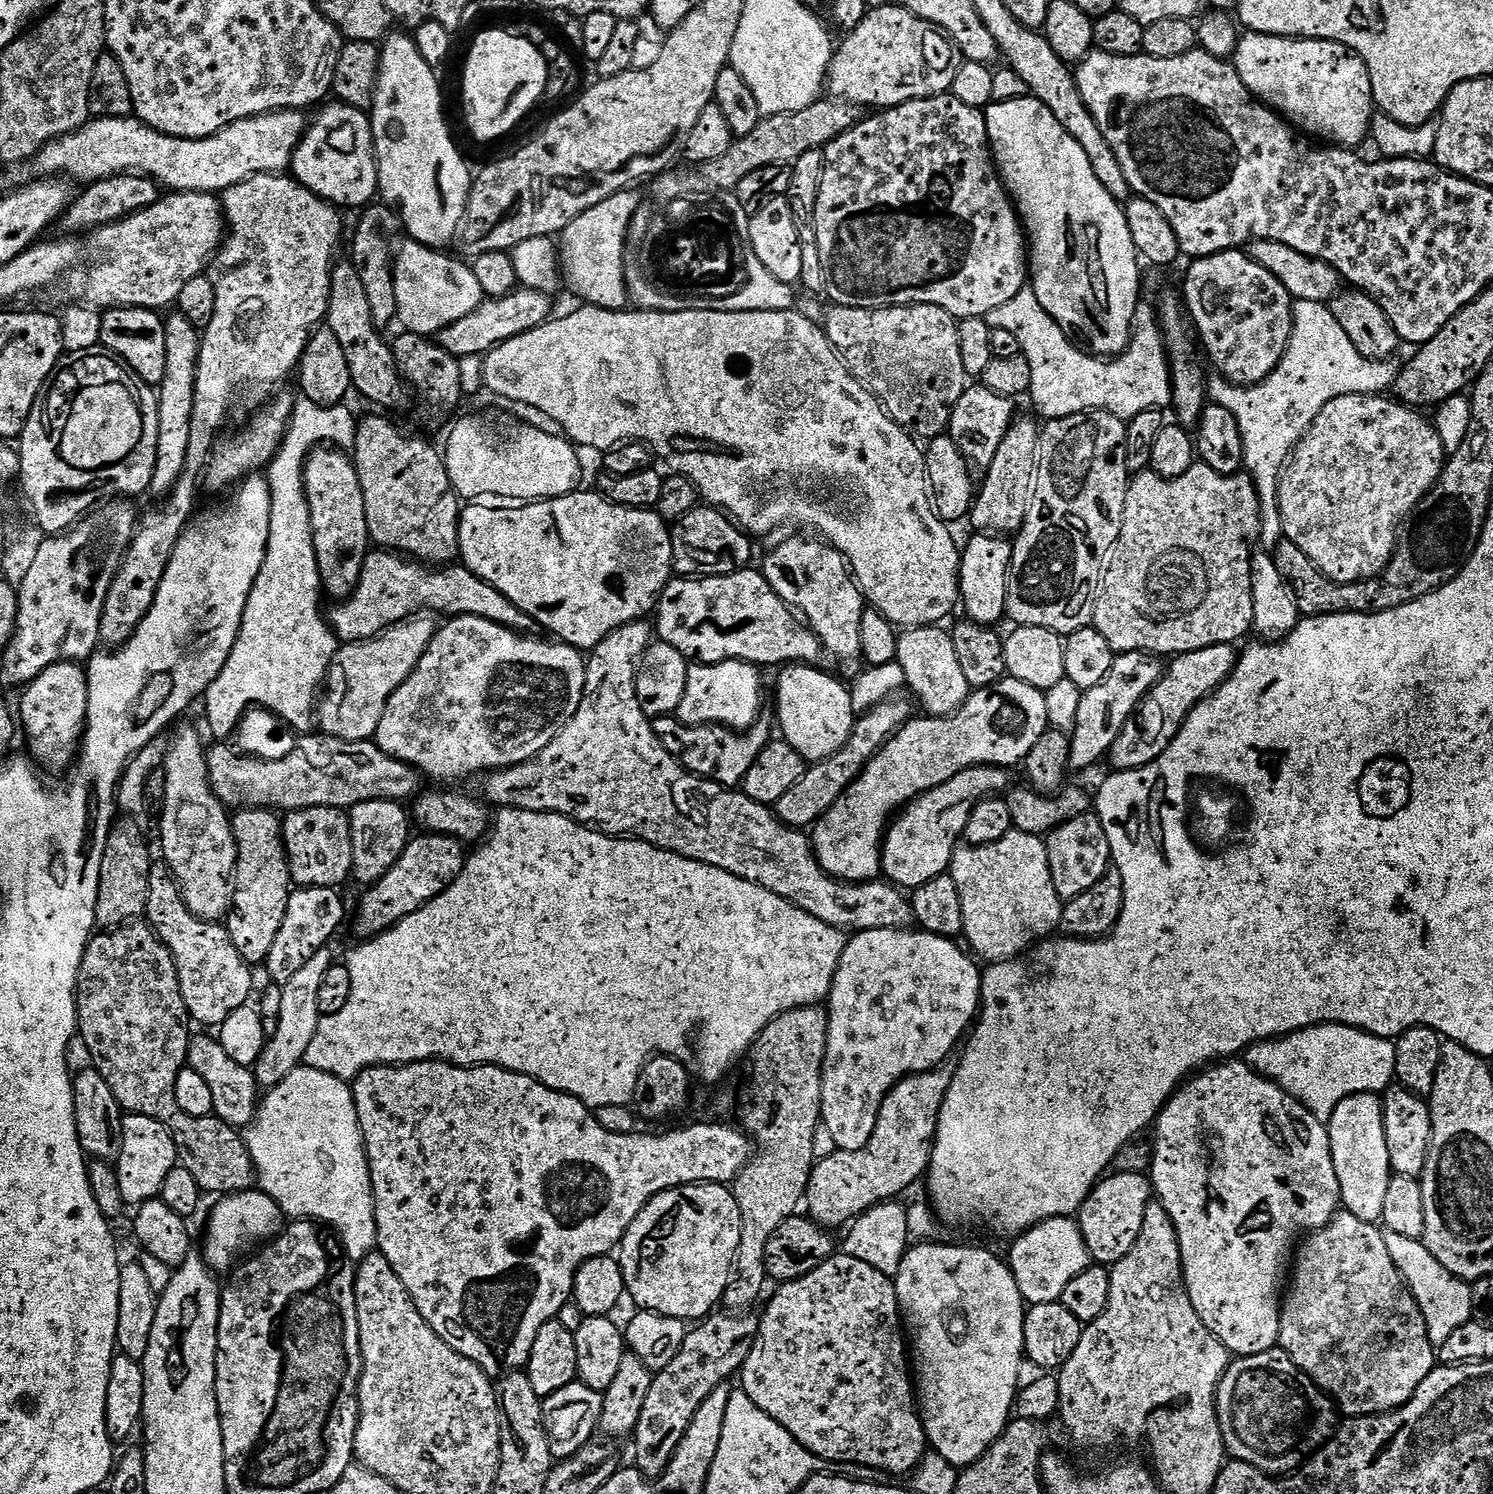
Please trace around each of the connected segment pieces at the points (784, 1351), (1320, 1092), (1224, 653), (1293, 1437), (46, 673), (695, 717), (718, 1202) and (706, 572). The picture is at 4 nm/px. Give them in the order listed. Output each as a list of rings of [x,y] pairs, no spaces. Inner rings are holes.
[[[833,1254],[829,1260],[822,1262],[822,1266],[818,1266],[818,1270],[810,1270],[810,1274],[781,1283],[777,1288],[780,1289],[773,1294],[772,1301],[768,1305],[765,1303],[764,1312],[759,1313],[760,1329],[754,1346],[738,1373],[739,1387],[752,1399],[754,1406],[758,1406],[758,1410],[770,1414],[770,1418],[782,1425],[806,1450],[827,1460],[829,1465],[848,1464],[847,1466],[857,1468],[873,1468],[878,1474],[889,1472],[892,1476],[905,1475],[904,1477],[915,1472],[930,1445],[924,1433],[924,1423],[920,1420],[918,1397],[914,1391],[913,1377],[910,1375],[910,1356],[906,1351],[906,1336],[902,1331],[893,1277],[882,1274],[882,1270],[874,1270],[874,1266],[862,1262],[859,1258]]]
[[[1316,1024],[1313,1028],[1303,1028],[1285,1036],[1277,1036],[1274,1040],[1259,1040],[1257,1044],[1251,1044],[1247,1048],[1242,1059],[1259,1076],[1274,1082],[1279,1088],[1286,1090],[1290,1098],[1306,1106],[1306,1110],[1310,1110],[1314,1118],[1327,1122],[1334,1114],[1338,1102],[1342,1102],[1342,1098],[1350,1098],[1350,1094],[1367,1092],[1383,1094],[1393,1087],[1396,1078],[1395,1057],[1395,1043],[1387,1036],[1375,1036],[1345,1024]]]
[[[1236,644],[1206,646],[1206,650],[1194,650],[1171,657],[1160,681],[1144,695],[1132,717],[1126,722],[1122,734],[1114,742],[1110,753],[1112,768],[1118,772],[1133,772],[1135,768],[1154,762],[1168,749],[1186,718],[1208,696],[1216,691],[1234,670],[1238,659]]]
[[[1279,1350],[1235,1357],[1220,1379],[1216,1391],[1216,1413],[1224,1435],[1225,1453],[1231,1459],[1241,1460],[1269,1474],[1295,1472],[1308,1457],[1332,1439],[1338,1427],[1338,1409],[1332,1397]]]
[[[76,662],[55,664],[42,670],[23,692],[20,708],[18,704],[18,724],[23,735],[24,732],[28,735],[27,755],[41,769],[49,768],[52,772],[71,769],[78,759],[84,727],[88,724],[90,690],[87,671]]]
[[[727,660],[717,664],[693,663],[686,674],[686,694],[678,702],[677,720],[684,724],[720,724],[724,728],[743,730],[749,728],[760,708],[761,669],[745,660]]]
[[[681,1184],[679,1188],[668,1188],[664,1192],[659,1192],[641,1210],[638,1218],[634,1218],[634,1222],[628,1227],[623,1240],[618,1245],[618,1259],[620,1261],[620,1269],[624,1275],[624,1286],[627,1295],[630,1297],[630,1300],[632,1296],[633,1302],[637,1304],[635,1306],[637,1309],[645,1312],[657,1312],[663,1316],[678,1318],[685,1322],[699,1322],[715,1309],[712,1308],[715,1304],[719,1305],[723,1301],[726,1282],[732,1273],[732,1264],[736,1261],[736,1251],[738,1250],[738,1242],[741,1238],[742,1214],[738,1210],[738,1202],[731,1187],[722,1184]]]
[[[698,506],[681,520],[675,521],[672,534],[672,567],[675,575],[680,578],[703,578],[705,576],[729,576],[747,569],[752,560],[752,544],[747,532],[718,508]]]

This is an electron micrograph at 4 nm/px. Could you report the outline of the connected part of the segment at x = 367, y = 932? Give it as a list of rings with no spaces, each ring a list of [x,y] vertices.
[[[435,834],[413,835],[402,850],[398,862],[386,870],[386,874],[377,884],[371,885],[356,908],[356,917],[352,920],[352,932],[361,941],[373,940],[386,930],[393,928],[402,918],[410,918],[422,906],[426,906],[438,894],[459,878],[466,863],[465,841],[453,836]]]

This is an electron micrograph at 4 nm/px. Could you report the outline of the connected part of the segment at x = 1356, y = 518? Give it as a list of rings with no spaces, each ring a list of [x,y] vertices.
[[[1346,394],[1342,398],[1334,398],[1330,402],[1326,402],[1326,406],[1322,406],[1322,414],[1318,414],[1318,418],[1314,418],[1310,430],[1292,451],[1292,459],[1285,464],[1284,471],[1280,473],[1280,485],[1278,486],[1278,502],[1284,527],[1283,539],[1294,542],[1294,546],[1298,546],[1298,550],[1302,550],[1302,554],[1306,554],[1306,558],[1310,558],[1310,562],[1314,562],[1314,566],[1318,566],[1318,570],[1323,576],[1329,576],[1331,580],[1339,584],[1357,584],[1360,580],[1372,580],[1375,576],[1379,576],[1390,562],[1392,551],[1396,548],[1396,537],[1400,531],[1400,525],[1416,509],[1416,503],[1434,487],[1436,479],[1439,478],[1440,471],[1444,469],[1446,463],[1442,438],[1438,438],[1435,423],[1429,417],[1427,420],[1424,416],[1427,415],[1384,394],[1367,396]]]

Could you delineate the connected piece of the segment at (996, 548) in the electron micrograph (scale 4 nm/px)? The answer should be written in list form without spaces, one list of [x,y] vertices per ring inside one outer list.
[[[976,534],[968,545],[963,545],[960,553],[960,570],[958,573],[958,597],[964,603],[963,615],[976,624],[987,624],[989,626],[999,625],[999,620],[1005,619],[1008,607],[1008,575],[1010,574],[1010,562],[1012,561],[1013,541],[1003,536],[991,534]]]

